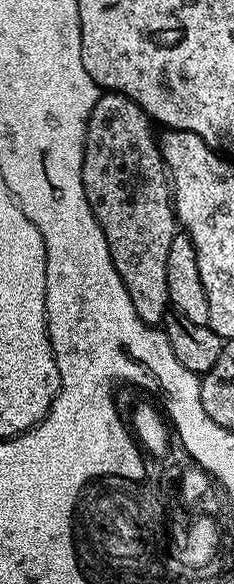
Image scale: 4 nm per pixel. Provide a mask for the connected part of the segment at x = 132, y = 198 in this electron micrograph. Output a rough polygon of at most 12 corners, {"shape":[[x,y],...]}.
{"shape":[[102,91],[83,190],[143,322],[179,231],[154,121]]}

